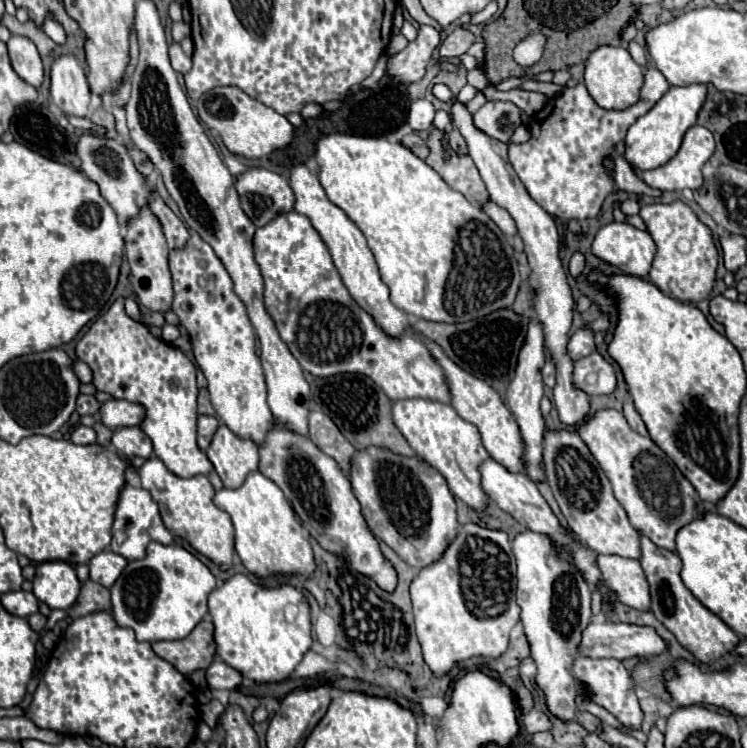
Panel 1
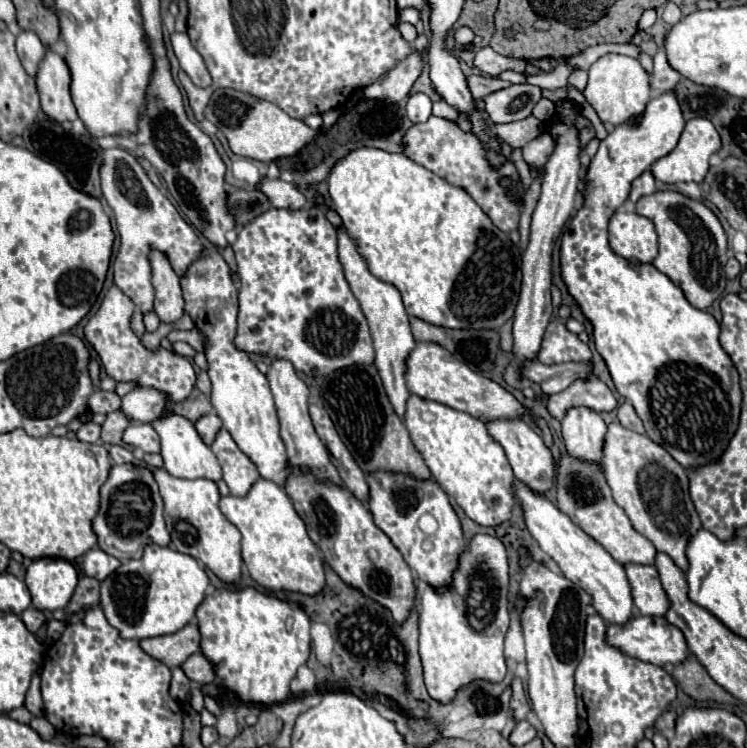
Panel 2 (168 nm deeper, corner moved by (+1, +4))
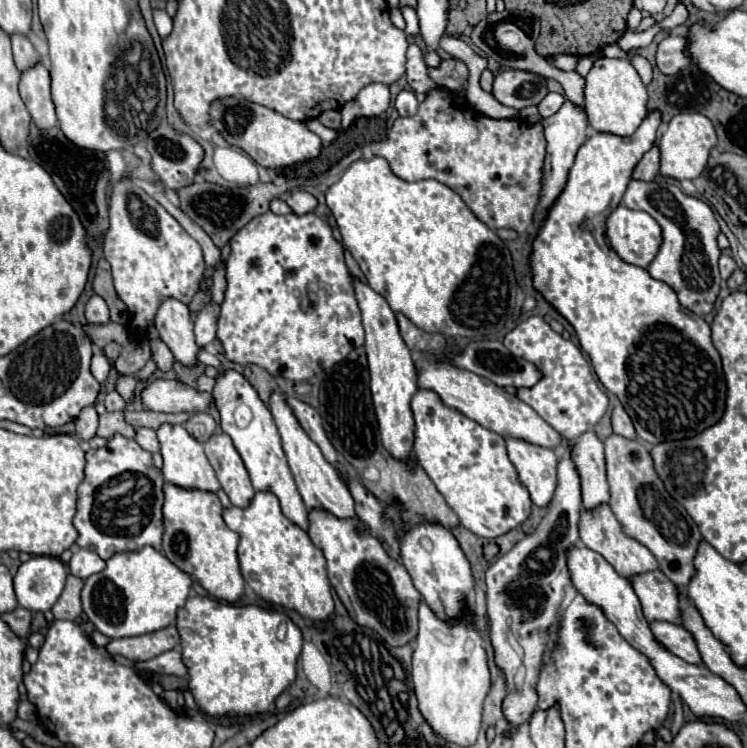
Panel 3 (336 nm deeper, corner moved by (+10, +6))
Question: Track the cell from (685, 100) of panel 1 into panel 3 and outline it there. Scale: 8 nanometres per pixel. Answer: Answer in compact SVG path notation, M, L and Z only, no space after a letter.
M654 111L632 137L592 133L576 153L562 193L538 223L532 253L528 255L532 287L574 327L600 383L620 399L638 437L648 445L668 441L668 435L696 435L704 431L722 417L726 401L726 381L720 355L710 339L710 325L700 315L684 309L666 283L652 279L646 269L622 261L606 241L606 217L620 205L632 179L632 169L654 145L658 127L660 113Z

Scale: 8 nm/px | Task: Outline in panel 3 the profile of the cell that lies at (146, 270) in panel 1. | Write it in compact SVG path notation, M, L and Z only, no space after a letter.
M166 299L156 313L156 329L178 363L186 367L198 365L198 353L202 347L196 343L194 317L188 305L178 299Z

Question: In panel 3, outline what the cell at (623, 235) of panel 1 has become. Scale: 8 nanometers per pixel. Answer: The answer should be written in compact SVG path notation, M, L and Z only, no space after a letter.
M626 205L616 207L606 221L610 247L626 261L648 267L662 245L662 229L646 211L634 211Z

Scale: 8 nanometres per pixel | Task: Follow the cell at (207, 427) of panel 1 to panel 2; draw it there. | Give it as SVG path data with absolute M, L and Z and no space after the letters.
M207 413L207 415L203 415L201 419L195 421L195 429L201 435L203 443L211 445L213 439L215 439L215 435L217 435L217 431L221 429L221 419L215 413Z

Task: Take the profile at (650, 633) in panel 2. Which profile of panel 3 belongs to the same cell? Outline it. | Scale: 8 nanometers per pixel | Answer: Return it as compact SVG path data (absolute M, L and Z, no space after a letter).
M654 621L650 623L650 629L654 633L654 637L674 655L682 657L688 663L696 663L702 665L702 657L698 653L696 641L692 637L692 633L688 629L684 629L682 625L674 625L674 623L666 623L666 621Z

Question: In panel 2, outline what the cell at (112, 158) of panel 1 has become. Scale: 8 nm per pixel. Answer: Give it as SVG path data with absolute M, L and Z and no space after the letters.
M103 149L101 153L101 191L107 205L113 209L117 231L121 235L121 249L115 259L115 285L131 297L131 301L143 311L153 309L153 285L151 267L147 261L149 249L163 251L175 273L183 275L185 269L199 257L203 245L193 227L185 223L173 203L151 183L137 159L125 149Z

